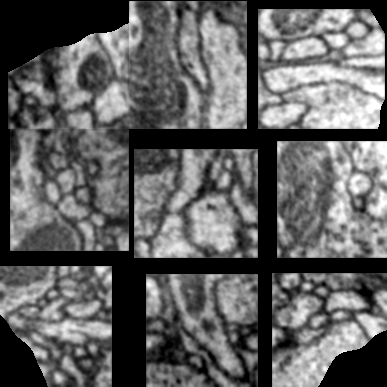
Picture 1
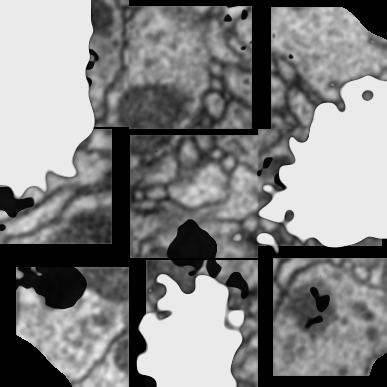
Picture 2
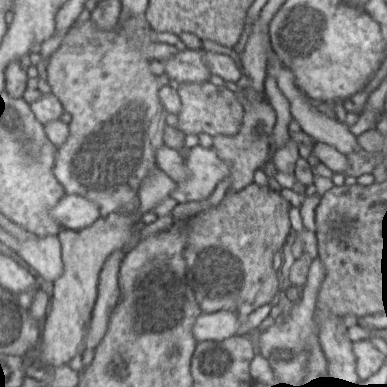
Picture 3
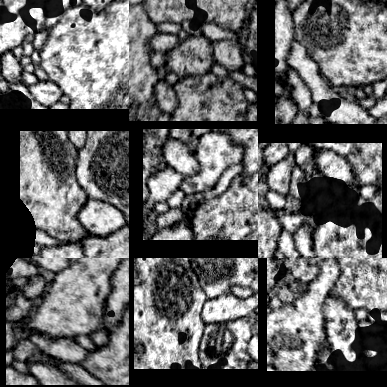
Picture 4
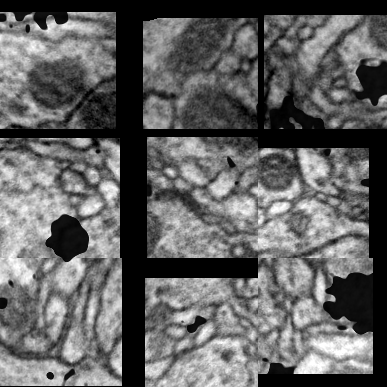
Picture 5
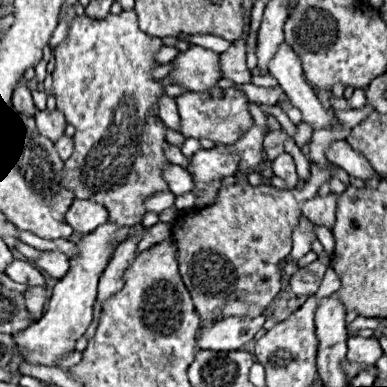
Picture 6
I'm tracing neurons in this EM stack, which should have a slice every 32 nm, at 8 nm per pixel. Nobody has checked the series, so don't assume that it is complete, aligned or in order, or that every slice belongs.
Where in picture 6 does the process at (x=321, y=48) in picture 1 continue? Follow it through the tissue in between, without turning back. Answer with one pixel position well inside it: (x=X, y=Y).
(x=20, y=272)

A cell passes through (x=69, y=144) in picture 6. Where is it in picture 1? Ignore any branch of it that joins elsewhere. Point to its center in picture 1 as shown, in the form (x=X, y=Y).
(x=357, y=183)

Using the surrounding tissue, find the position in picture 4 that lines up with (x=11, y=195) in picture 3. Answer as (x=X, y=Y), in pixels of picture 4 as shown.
(x=34, y=198)

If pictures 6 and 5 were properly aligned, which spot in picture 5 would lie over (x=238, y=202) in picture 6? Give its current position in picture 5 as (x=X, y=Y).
(x=212, y=238)

